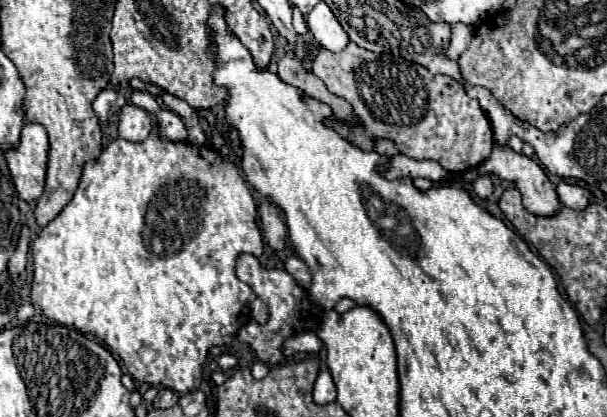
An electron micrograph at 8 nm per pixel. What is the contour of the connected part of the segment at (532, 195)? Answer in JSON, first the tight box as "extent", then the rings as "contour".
{"extent":[479,142,561,216],"contour":[[[495,142],[491,156],[479,164],[479,172],[481,174],[491,172],[491,174],[497,174],[501,178],[511,178],[515,182],[515,186],[519,188],[519,192],[523,194],[523,206],[533,214],[541,214],[541,216],[555,214],[559,210],[559,206],[561,206],[561,202],[557,198],[557,192],[555,192],[555,184],[551,184],[551,180],[547,178],[543,168],[533,158],[529,158],[525,154],[519,154],[519,152],[513,152],[509,148],[509,144],[499,146]]]}

